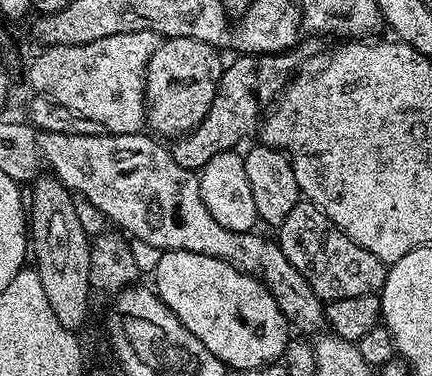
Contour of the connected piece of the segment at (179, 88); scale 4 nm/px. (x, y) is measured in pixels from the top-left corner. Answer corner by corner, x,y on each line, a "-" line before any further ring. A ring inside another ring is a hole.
165,38
158,43
145,71
145,118
150,133
176,138
204,122
221,81
221,56
212,44
195,38

